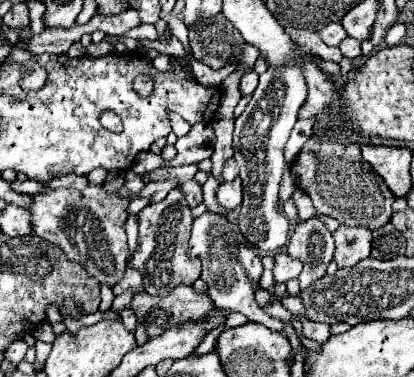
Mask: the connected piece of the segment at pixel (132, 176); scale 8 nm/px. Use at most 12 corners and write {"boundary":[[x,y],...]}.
{"boundary":[[131,169],[125,173],[124,186],[134,194],[145,182]]}

